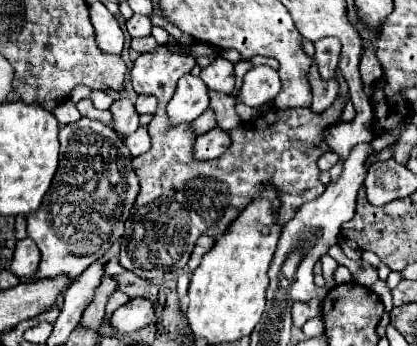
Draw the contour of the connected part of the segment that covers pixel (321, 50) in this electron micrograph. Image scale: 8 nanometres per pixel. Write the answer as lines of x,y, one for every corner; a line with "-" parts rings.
329,37
329,39
319,39
315,45
315,63
319,67
319,75
321,79
333,79
335,75
335,67
339,63
339,55
341,55
341,43
337,37

